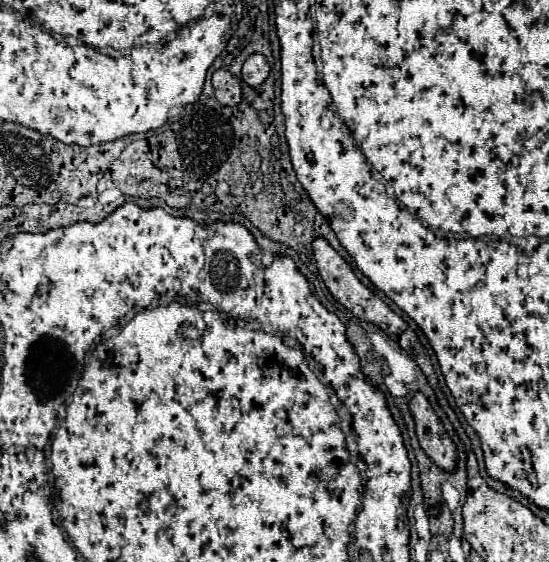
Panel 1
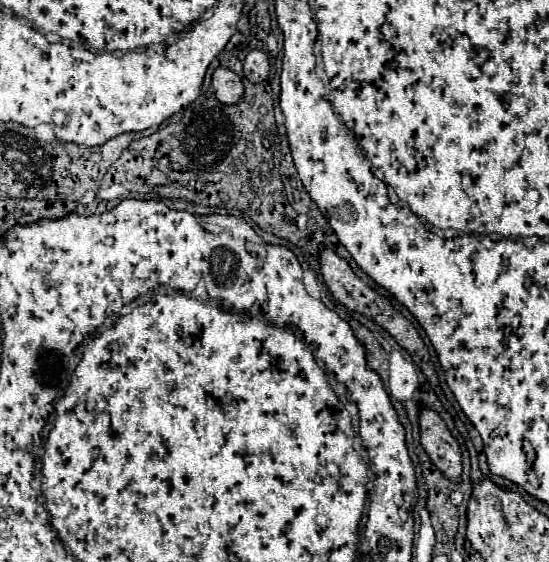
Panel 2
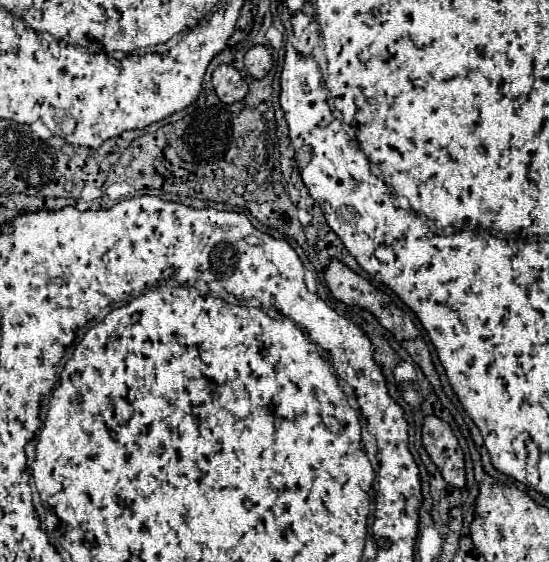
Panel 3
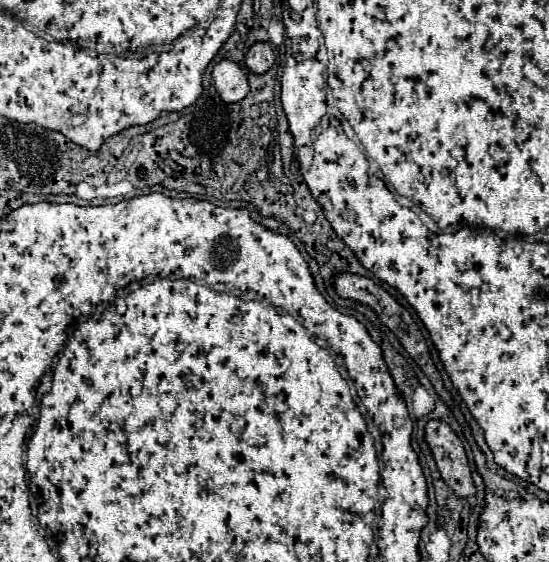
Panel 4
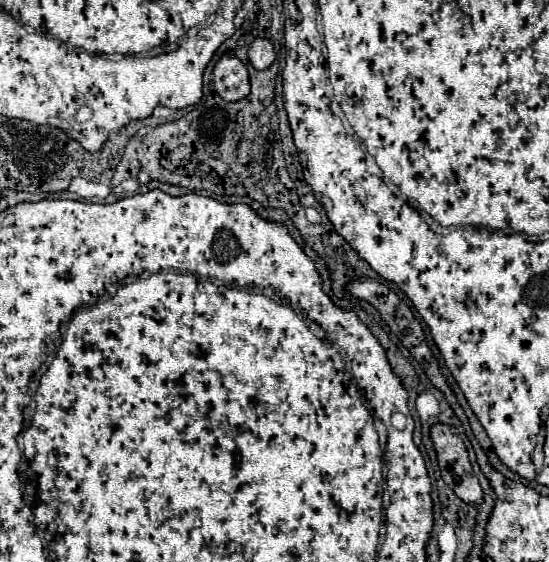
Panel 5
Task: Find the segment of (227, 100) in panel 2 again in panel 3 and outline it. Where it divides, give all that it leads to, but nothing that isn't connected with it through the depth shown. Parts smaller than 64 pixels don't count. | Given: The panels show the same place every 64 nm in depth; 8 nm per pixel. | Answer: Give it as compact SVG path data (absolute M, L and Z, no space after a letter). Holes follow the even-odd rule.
M220 64L212 74L212 86L224 104L240 102L248 94L248 84L230 64Z

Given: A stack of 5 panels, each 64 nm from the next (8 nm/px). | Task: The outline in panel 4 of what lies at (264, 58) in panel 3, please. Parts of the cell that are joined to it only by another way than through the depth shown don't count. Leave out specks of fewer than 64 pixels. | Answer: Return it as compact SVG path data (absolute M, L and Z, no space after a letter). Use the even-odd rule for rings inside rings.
M256 42L248 52L246 52L246 66L254 74L264 74L270 66L274 64L274 52L268 42Z

